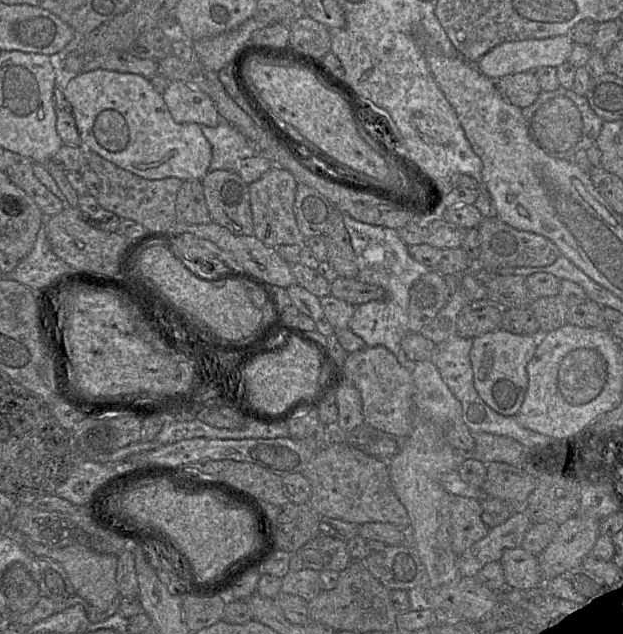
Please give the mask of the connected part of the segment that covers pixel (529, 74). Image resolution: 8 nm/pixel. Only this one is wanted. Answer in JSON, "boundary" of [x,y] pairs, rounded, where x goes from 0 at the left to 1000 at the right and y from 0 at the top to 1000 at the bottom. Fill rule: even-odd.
{"boundary":[[[860,110],[817,117],[793,128],[804,151],[836,172],[856,164],[868,145]]]}

